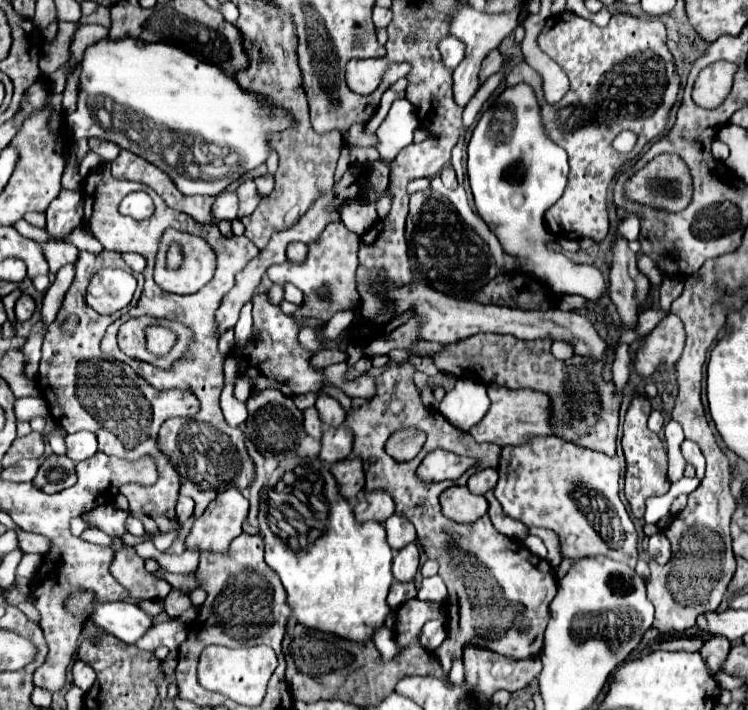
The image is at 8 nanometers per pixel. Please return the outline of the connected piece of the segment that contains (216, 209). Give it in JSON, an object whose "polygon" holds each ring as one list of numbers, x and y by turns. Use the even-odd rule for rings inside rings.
{"polygon":[[223,191,221,195,217,195,215,203,213,203,213,215,221,221,221,219,237,219,237,209,239,209,239,199,235,191]]}

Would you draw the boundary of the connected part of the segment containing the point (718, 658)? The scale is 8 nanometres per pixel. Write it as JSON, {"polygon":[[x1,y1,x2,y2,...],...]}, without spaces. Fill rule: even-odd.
{"polygon":[[713,635,711,639,705,641,705,645,703,645,703,649,699,653,703,655,709,671,711,673,717,673,719,671,719,665,725,661,729,649,731,649,731,641,729,639,725,639,723,635,717,635,717,637]]}

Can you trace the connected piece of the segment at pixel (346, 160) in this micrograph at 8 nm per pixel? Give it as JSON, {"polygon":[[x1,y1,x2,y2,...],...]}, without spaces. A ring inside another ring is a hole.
{"polygon":[[345,144,341,150,340,158,337,162,337,167,335,170,335,179,339,179,341,175,343,175,343,171,346,171,351,164,350,156,349,156,349,148,350,145]]}

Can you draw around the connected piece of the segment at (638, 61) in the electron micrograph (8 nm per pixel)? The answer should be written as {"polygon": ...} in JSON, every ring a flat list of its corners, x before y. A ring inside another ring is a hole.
{"polygon":[[563,11,547,19,537,43,539,49,567,73,571,81,569,93,559,103,549,105,543,95,539,73,525,61,509,69,505,85,511,87,523,81,535,89,547,135,569,155,571,171,567,189,545,213,545,221,555,237,591,237,595,243,601,243,609,233,609,183,647,143,661,137,677,101,679,75,675,71,673,55,665,45,665,25,659,19,647,21,629,13,613,13,607,27,597,27,575,13],[623,129,637,133,637,145,627,155,617,153,611,147,613,139]]}

